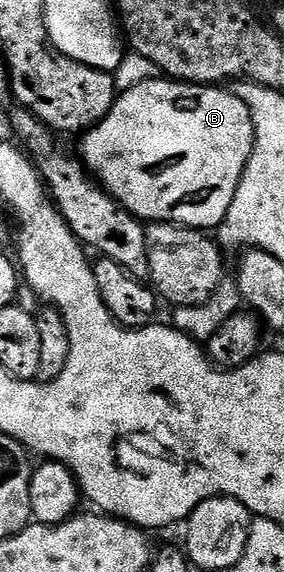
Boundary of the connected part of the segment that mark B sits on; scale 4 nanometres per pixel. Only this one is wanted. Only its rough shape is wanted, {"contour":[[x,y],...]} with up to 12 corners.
{"contour":[[229,89],[121,91],[81,161],[130,214],[221,226],[254,151]]}

